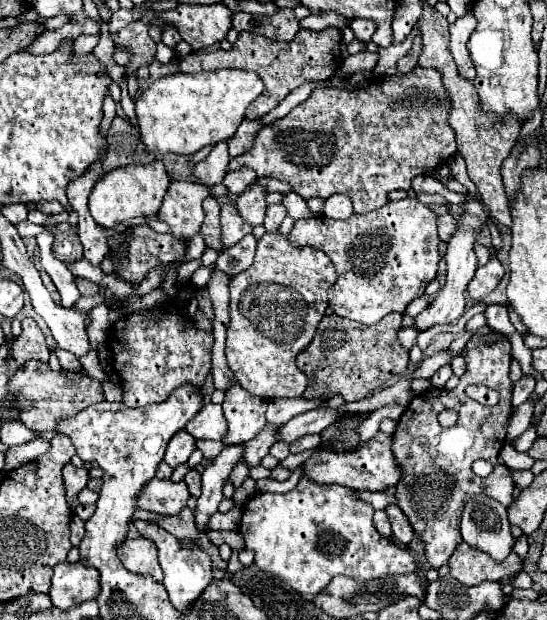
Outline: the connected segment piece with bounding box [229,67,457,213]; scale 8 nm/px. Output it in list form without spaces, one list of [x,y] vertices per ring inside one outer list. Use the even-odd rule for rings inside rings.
[[[415,67],[413,71],[405,73],[405,77],[399,77],[399,75],[393,75],[389,79],[381,79],[381,81],[374,80],[369,87],[365,89],[357,89],[357,91],[347,91],[347,89],[313,89],[311,91],[311,97],[293,107],[283,119],[277,119],[273,121],[271,125],[265,125],[259,135],[255,137],[255,143],[253,147],[241,155],[241,157],[235,157],[231,159],[229,163],[229,171],[233,169],[239,169],[239,167],[251,167],[257,177],[273,177],[273,179],[279,179],[279,181],[287,181],[295,187],[295,193],[299,193],[303,199],[311,199],[311,197],[331,197],[335,193],[345,193],[351,201],[353,201],[353,209],[355,213],[369,213],[373,209],[379,209],[387,203],[387,193],[393,191],[393,189],[411,189],[411,181],[413,177],[419,177],[419,175],[429,175],[433,169],[437,169],[441,163],[445,163],[447,159],[451,159],[455,153],[457,153],[457,143],[455,143],[455,131],[449,127],[447,123],[447,117],[449,117],[449,109],[451,109],[451,101],[449,101],[449,95],[443,87],[443,81],[441,81],[441,73],[437,69],[425,69],[425,67]]]

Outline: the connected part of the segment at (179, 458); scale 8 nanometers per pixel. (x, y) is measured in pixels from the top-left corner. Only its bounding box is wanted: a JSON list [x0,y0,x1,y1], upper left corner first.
[165,431,195,469]

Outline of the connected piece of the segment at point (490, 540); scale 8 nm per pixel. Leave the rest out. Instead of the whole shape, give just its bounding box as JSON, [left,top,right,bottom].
[461,493,513,561]

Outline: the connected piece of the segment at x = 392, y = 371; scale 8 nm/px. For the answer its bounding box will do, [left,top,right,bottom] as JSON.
[297,313,409,403]

